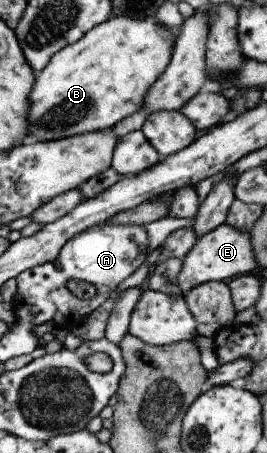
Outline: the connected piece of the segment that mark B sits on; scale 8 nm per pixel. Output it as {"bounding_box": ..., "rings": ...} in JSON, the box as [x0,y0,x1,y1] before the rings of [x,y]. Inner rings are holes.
{"bounding_box":[20,16,173,144],"rings":[[[115,16],[93,26],[76,42],[55,52],[46,66],[35,76],[28,97],[28,132],[20,144],[51,141],[104,131],[122,118],[140,110],[143,100],[154,81],[164,72],[172,54],[173,34],[153,16],[143,19]]]}

